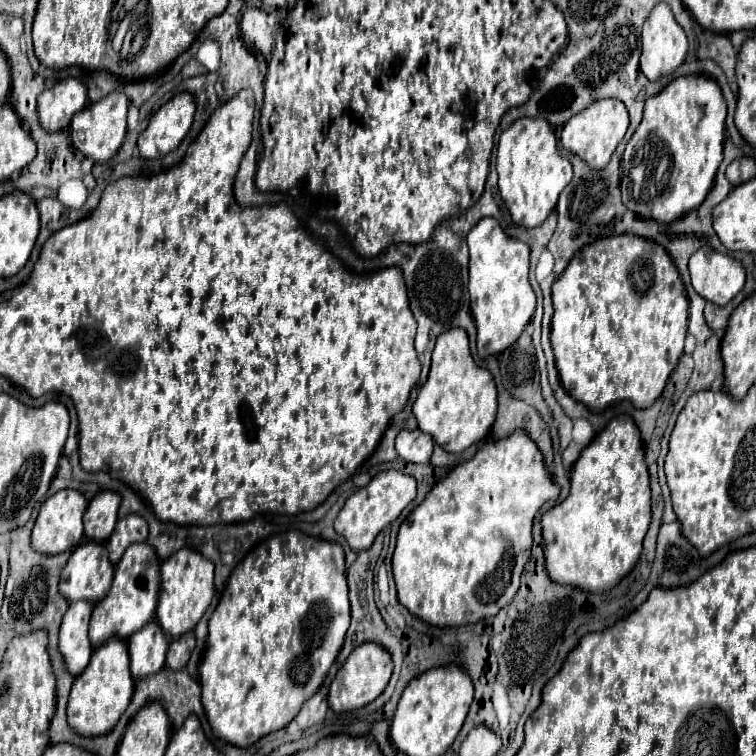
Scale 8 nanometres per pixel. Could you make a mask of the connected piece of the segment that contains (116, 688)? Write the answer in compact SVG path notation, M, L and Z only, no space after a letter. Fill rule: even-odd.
M108 639L96 647L92 661L82 675L74 679L68 701L68 725L82 737L100 737L114 729L134 693L134 679L128 669L128 647L120 639Z

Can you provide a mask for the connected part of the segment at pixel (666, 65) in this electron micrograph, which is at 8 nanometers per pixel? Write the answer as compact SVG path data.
M660 3L652 9L650 17L644 23L642 29L642 55L640 55L640 71L650 79L650 81L658 81L664 75L670 75L672 71L676 71L686 57L688 51L688 39L684 29L676 23L670 7L666 3Z

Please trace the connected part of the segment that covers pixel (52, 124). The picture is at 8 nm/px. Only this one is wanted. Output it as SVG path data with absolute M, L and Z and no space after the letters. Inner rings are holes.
M74 77L58 81L38 97L36 113L46 133L68 129L72 117L86 107L86 85Z

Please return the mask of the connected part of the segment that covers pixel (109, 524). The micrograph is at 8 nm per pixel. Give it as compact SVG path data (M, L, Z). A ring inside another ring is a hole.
M114 491L98 493L84 513L84 535L90 541L106 543L118 521L120 495Z

